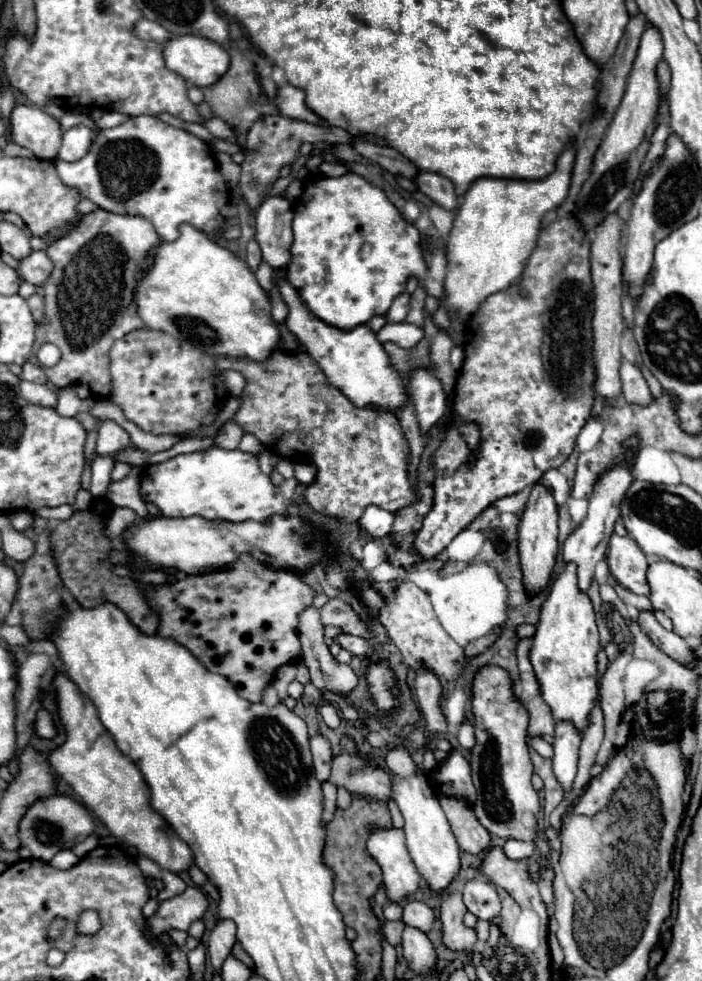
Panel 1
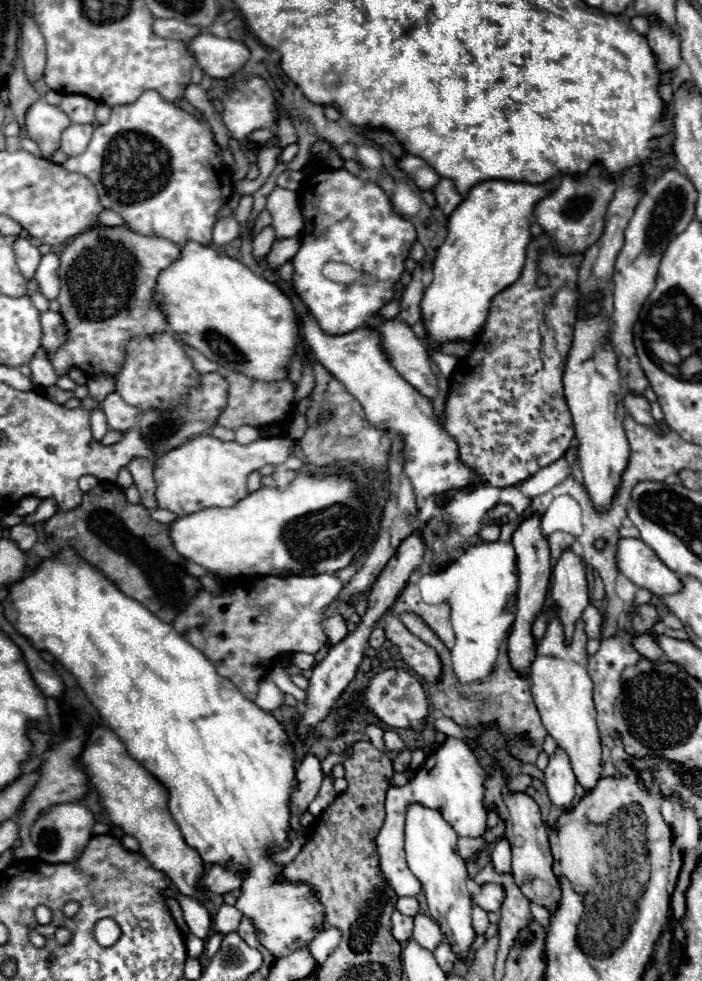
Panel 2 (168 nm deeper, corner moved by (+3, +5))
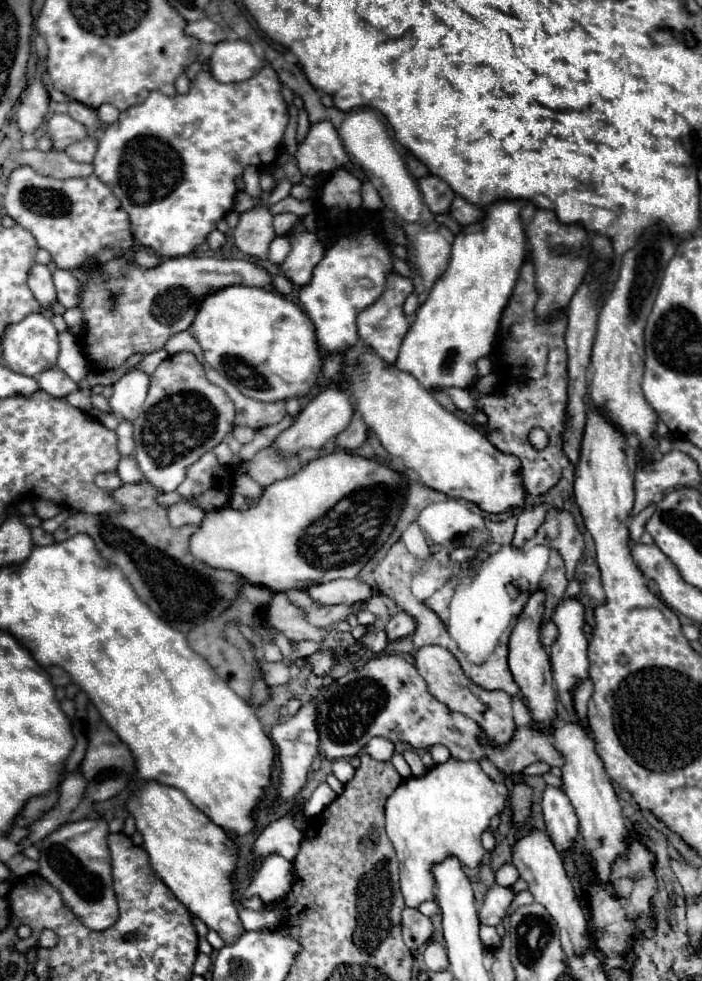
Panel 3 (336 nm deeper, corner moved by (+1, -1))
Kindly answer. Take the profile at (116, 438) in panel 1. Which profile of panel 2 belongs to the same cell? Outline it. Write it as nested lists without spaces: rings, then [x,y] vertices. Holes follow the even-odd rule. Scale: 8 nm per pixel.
[[[117,393],[107,395],[107,399],[103,401],[101,407],[103,407],[103,411],[105,411],[109,429],[113,429],[113,431],[121,431],[121,433],[127,431],[127,429],[131,429],[131,427],[137,423],[139,415],[141,415],[139,409],[127,405]]]

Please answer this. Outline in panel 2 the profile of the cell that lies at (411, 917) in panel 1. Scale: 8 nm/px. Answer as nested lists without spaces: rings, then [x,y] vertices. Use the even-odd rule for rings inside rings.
[[[417,913],[417,915],[413,915],[413,939],[421,947],[433,951],[443,941],[443,933],[429,915]]]

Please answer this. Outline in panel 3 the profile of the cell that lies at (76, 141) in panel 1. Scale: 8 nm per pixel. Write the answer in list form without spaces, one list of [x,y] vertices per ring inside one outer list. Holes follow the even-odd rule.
[[[85,137],[83,141],[77,141],[65,149],[65,153],[73,161],[81,161],[81,163],[91,163],[95,151],[97,151],[97,139],[93,137]]]

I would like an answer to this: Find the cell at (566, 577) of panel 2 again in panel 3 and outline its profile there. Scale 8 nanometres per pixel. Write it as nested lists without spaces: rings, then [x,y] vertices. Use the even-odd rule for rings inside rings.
[[[561,599],[561,603],[555,607],[555,613],[553,613],[553,621],[559,629],[559,637],[557,641],[553,643],[551,647],[551,669],[553,669],[553,679],[555,679],[555,685],[557,685],[557,697],[559,697],[559,703],[563,705],[565,709],[565,715],[567,715],[567,721],[571,723],[577,723],[577,711],[575,711],[575,705],[573,705],[573,689],[577,685],[581,685],[585,679],[589,679],[589,659],[587,659],[587,637],[583,633],[583,605],[577,601],[577,599]]]

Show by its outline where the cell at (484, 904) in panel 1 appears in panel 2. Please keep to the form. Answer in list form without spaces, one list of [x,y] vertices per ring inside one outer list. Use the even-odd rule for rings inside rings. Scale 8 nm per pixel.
[[[485,883],[481,885],[481,891],[477,895],[471,895],[471,899],[473,899],[473,905],[479,905],[487,913],[491,911],[499,913],[501,903],[503,903],[503,887],[495,883]]]

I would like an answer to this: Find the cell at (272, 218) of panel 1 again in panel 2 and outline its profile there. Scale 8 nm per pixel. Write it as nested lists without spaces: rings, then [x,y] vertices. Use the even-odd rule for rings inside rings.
[[[287,237],[287,239],[275,239],[271,245],[271,251],[267,253],[267,265],[271,269],[279,269],[283,263],[291,261],[299,249],[299,239],[297,237]]]

